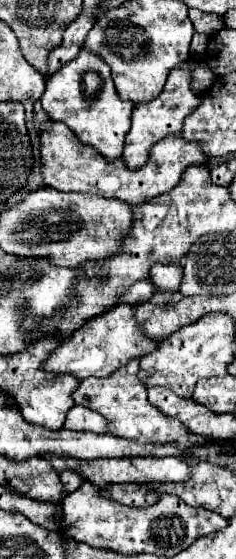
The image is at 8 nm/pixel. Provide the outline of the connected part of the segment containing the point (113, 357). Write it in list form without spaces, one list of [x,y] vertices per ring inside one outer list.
[[[119,303],[115,309],[91,319],[89,327],[81,327],[79,331],[75,331],[69,341],[61,343],[45,361],[45,371],[69,373],[77,379],[105,377],[113,375],[113,371],[129,363],[129,359],[141,359],[149,355],[149,351],[155,351],[157,345],[159,343],[153,343],[153,339],[149,339],[145,331],[141,331],[137,323],[133,323],[133,307],[125,307],[123,303]]]

